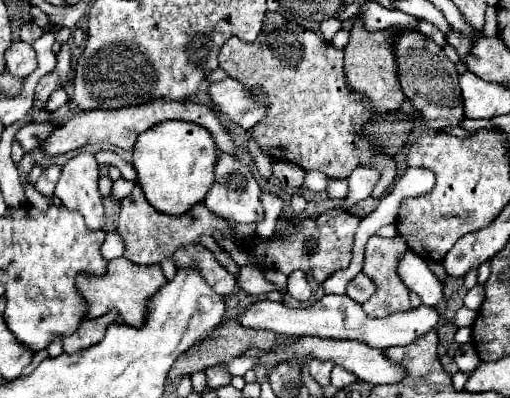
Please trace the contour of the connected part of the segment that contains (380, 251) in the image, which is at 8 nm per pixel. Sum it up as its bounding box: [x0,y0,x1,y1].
[363,235,411,317]

